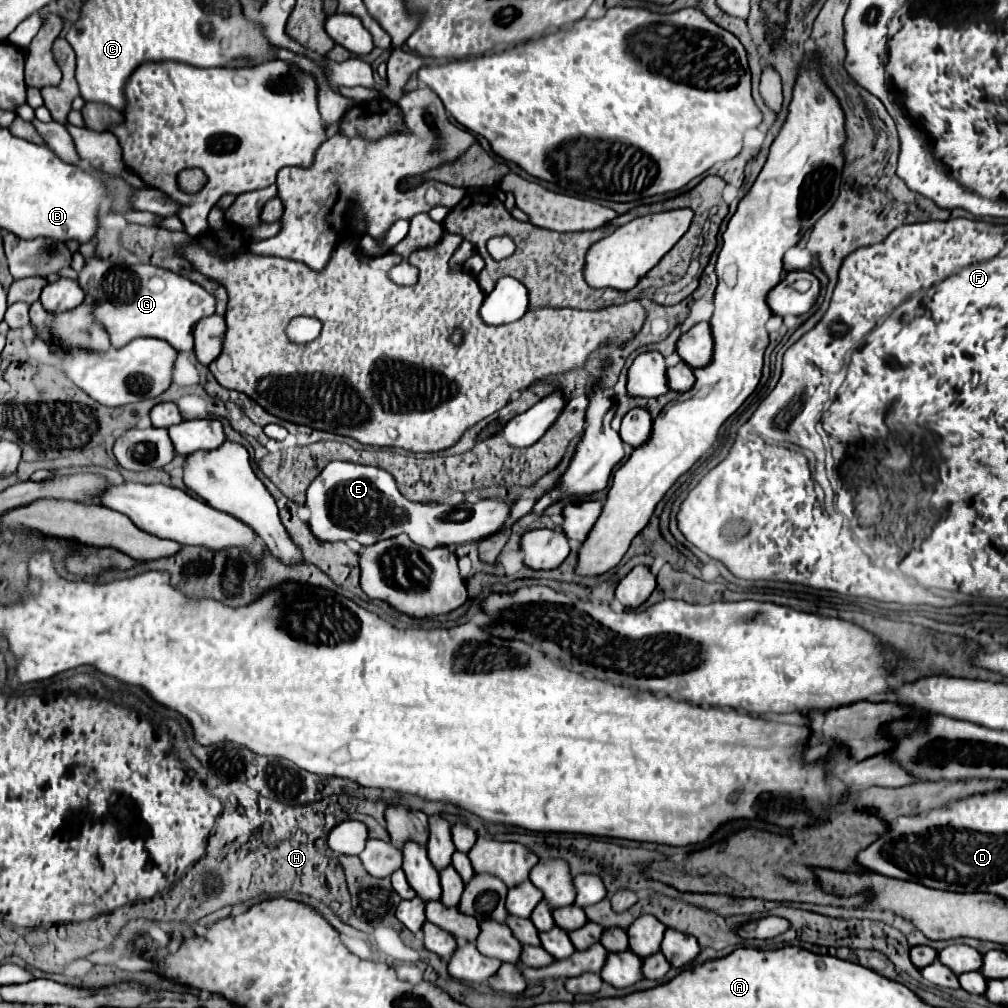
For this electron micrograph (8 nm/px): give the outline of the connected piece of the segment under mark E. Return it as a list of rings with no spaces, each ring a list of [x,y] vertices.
[[[330,462],[308,486],[306,506],[310,508],[308,526],[324,542],[348,540],[354,538],[362,546],[370,546],[378,540],[392,538],[398,534],[408,534],[412,542],[426,548],[442,544],[462,544],[478,542],[494,532],[498,532],[510,518],[512,502],[482,498],[476,504],[460,502],[456,506],[438,504],[436,522],[428,522],[430,508],[428,504],[418,504],[406,500],[396,480],[390,472],[374,466],[362,466],[354,462]]]

